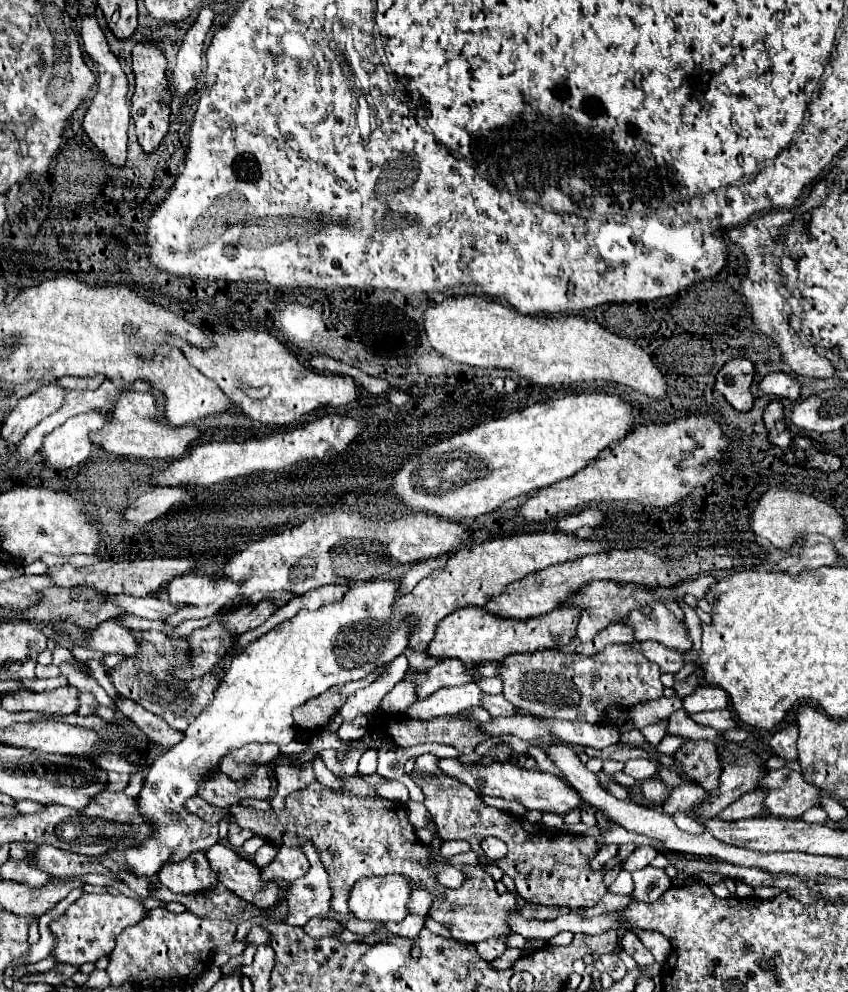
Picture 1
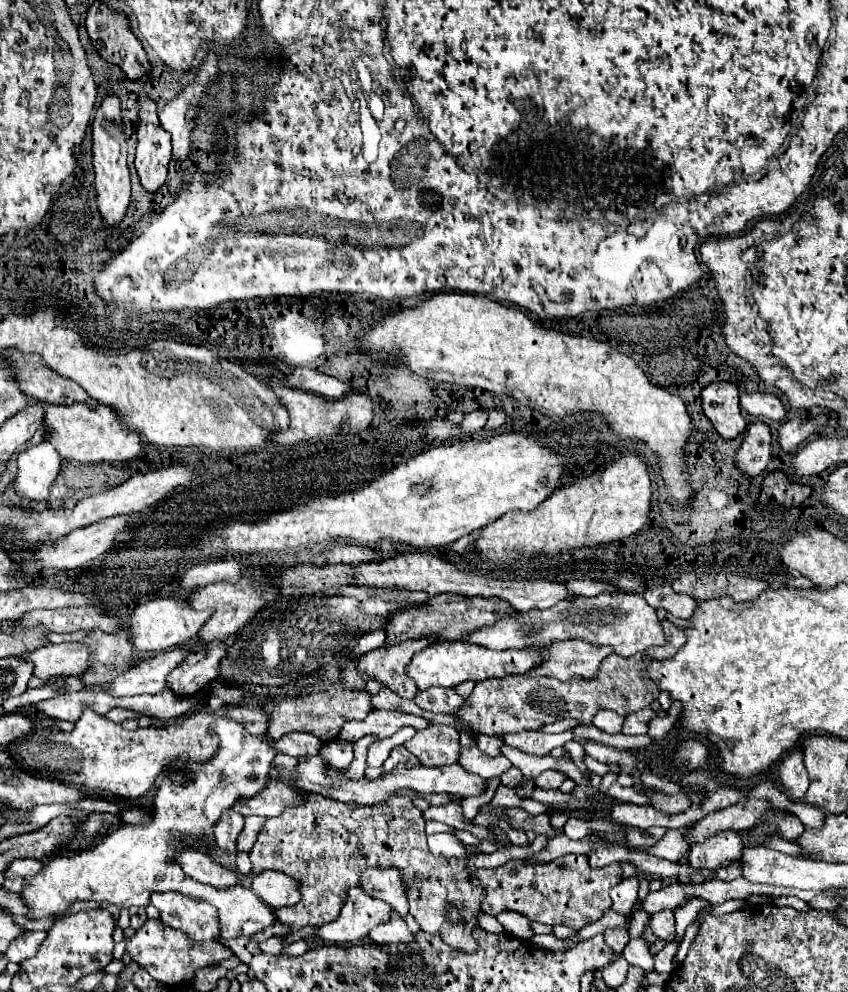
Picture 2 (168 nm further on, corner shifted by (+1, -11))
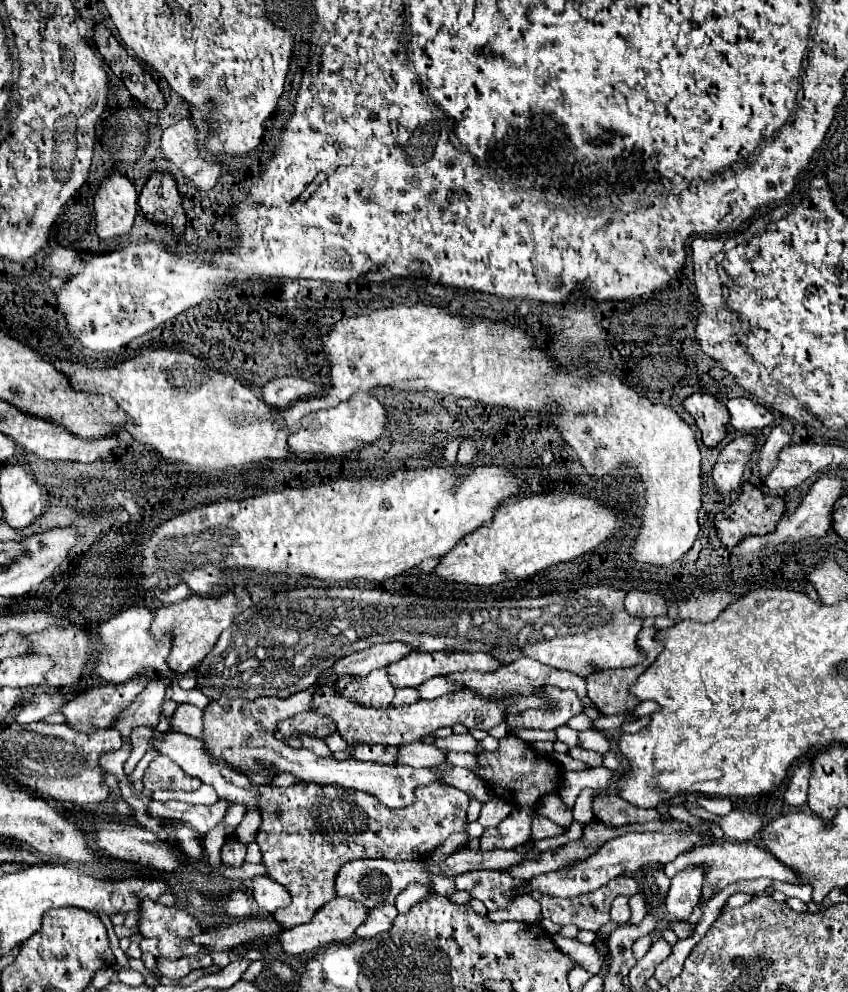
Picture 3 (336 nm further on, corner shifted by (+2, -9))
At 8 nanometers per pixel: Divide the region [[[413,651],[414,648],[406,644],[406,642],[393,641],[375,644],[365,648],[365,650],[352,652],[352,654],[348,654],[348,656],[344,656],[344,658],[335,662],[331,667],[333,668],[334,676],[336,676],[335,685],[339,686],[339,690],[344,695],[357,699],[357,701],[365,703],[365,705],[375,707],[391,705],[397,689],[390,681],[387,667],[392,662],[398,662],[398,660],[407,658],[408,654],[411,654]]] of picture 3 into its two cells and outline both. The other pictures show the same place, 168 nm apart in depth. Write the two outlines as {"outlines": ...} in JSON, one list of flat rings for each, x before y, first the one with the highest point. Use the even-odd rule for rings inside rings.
{"outlines":[[[401,641,375,644,365,648,365,650,359,650,344,656,344,658,335,662,331,668,333,668,336,678,345,674,351,674,355,677,365,676,372,670,388,667,392,662,407,658,408,654,413,651,412,646]],[[387,667,372,670,365,676,345,674,336,678,335,685,344,695,375,707,391,705,397,690,390,681]]]}

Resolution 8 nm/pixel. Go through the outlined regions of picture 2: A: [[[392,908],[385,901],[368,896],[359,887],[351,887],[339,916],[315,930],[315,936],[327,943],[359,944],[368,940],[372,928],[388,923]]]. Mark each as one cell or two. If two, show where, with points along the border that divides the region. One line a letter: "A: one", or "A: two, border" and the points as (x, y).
A: one

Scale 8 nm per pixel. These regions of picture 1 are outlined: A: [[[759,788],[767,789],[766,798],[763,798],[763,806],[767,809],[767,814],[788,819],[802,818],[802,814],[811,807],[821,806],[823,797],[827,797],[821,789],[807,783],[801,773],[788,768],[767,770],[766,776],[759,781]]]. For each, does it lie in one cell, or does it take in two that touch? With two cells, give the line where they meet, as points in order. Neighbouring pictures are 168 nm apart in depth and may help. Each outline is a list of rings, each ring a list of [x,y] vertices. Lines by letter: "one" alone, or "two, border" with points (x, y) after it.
A: one

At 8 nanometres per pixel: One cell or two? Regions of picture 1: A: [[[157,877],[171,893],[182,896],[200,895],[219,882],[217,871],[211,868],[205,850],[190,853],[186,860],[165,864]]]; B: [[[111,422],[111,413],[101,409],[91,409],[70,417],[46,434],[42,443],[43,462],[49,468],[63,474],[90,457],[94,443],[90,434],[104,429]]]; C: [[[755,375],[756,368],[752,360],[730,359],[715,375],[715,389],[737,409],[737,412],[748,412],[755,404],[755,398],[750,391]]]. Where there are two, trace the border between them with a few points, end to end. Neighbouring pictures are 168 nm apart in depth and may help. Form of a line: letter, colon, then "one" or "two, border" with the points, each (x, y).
A: one
B: one
C: one

